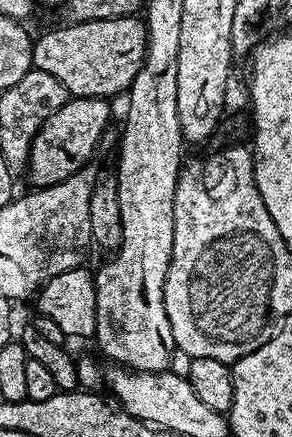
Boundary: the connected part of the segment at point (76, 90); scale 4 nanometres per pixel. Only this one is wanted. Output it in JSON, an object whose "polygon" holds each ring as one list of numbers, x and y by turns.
{"polygon":[[138,16,128,18,112,18,100,22,84,22,83,24,66,24,62,28,54,28,42,37,33,41,33,67,44,70,44,74,52,74,58,79,71,97,101,96,114,98,117,92,125,93,130,83,136,78,146,58,146,26]]}

